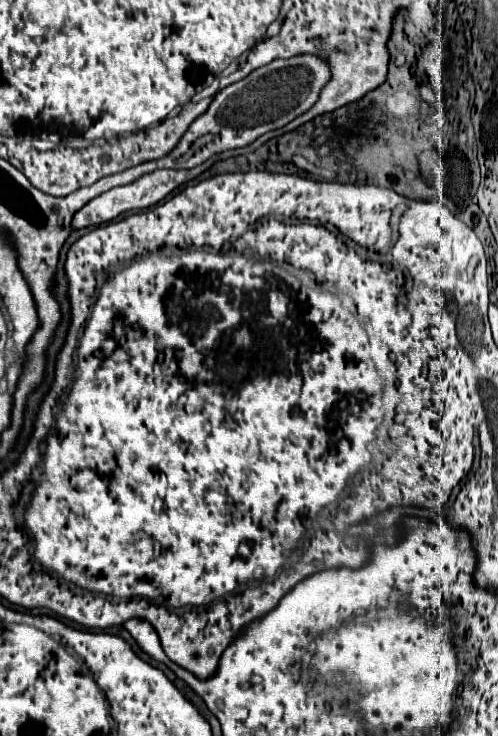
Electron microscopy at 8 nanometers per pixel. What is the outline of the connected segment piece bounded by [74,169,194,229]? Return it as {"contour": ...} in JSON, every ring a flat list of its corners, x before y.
{"contour":[[164,169,164,171,152,171,148,175,142,175,138,181,124,186,114,187,106,193,102,193,100,197,92,199,90,203,86,203,74,217,74,229,84,229,84,227,92,227,92,225,102,225,108,223,112,219,116,219,122,213,128,211,142,211,142,209,150,209,154,207,158,201,162,201,168,193,172,193,174,189,178,189,182,183,194,179,194,171,174,171,174,169]]}

